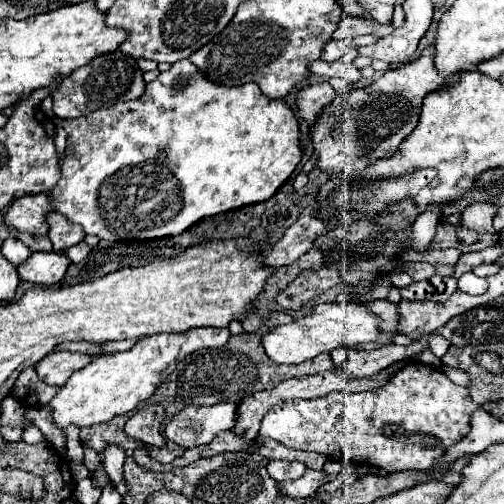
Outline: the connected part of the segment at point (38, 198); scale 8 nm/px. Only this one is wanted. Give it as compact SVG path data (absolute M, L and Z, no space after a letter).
M25 195L13 201L3 215L3 223L15 231L29 235L45 235L47 225L43 225L43 213L49 213L51 205L47 205L47 195Z

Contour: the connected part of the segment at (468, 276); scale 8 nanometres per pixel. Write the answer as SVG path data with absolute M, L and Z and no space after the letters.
M465 273L461 275L461 279L457 281L457 287L469 295L483 295L487 291L487 281L473 275L473 273Z

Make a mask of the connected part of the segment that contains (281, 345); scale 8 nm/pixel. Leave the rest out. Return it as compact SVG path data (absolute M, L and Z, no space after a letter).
M353 301L353 303L325 303L317 305L311 315L295 319L289 325L279 325L273 331L263 335L263 345L265 353L271 357L275 363L301 363L307 359L313 359L321 353L331 353L337 347L349 347L355 349L357 345L363 343L377 343L383 335L379 329L381 317L369 311L367 303L363 301Z

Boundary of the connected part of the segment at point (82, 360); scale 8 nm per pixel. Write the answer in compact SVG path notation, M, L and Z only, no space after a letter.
M61 351L61 353L49 353L39 361L37 365L37 375L41 381L53 387L63 387L65 381L79 369L91 363L91 355L85 353L71 353L71 351Z

